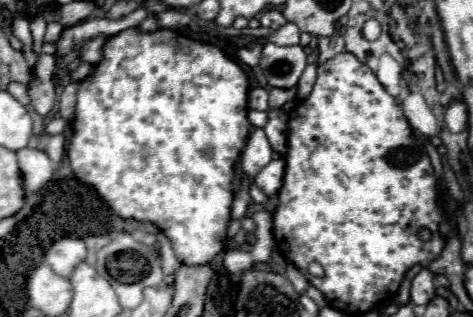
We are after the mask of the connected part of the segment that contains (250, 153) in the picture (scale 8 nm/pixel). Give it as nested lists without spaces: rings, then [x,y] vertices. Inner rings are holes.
[[[254,128],[244,150],[242,150],[242,172],[250,176],[250,184],[254,184],[258,172],[272,160],[272,146],[262,128]]]

